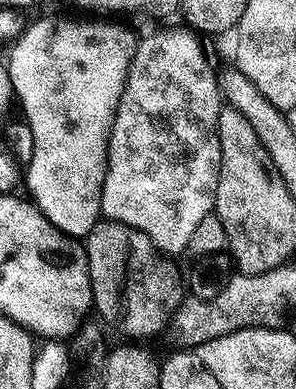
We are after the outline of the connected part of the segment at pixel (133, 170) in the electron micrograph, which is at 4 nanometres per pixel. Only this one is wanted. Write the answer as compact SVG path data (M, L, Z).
M182 30L161 31L144 39L142 36L136 42L125 89L107 137L107 171L101 176L99 192L103 219L112 219L145 233L155 248L168 257L182 256L198 223L214 212L221 169L221 145L216 131L221 110L219 78L195 40L198 38L190 30Z

